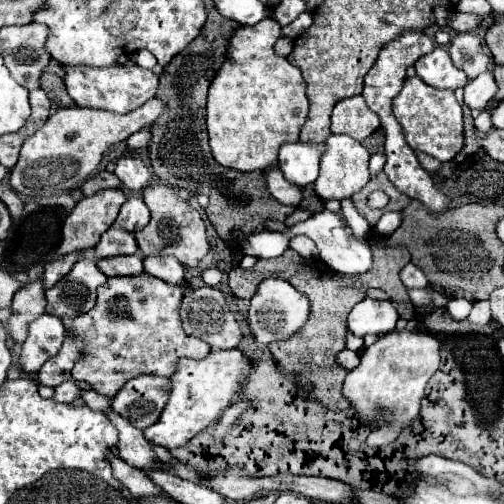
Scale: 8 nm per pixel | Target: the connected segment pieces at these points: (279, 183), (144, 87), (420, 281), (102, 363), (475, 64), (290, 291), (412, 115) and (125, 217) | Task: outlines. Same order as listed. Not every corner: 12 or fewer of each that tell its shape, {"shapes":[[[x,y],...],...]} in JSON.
{"shapes":[[[266,169],[268,191],[284,205],[298,205],[300,187],[280,169]],[[66,69],[78,107],[130,113],[156,95],[150,69]],[[412,263],[400,271],[408,289],[426,289],[426,275]],[[110,277],[72,377],[114,397],[136,375],[170,377],[210,345],[182,331],[182,287]],[[474,33],[456,35],[452,63],[478,77],[490,67],[490,49]],[[270,277],[250,299],[250,331],[264,345],[308,319],[308,299]],[[404,81],[394,115],[406,143],[438,161],[462,149],[452,89]],[[140,195],[122,205],[116,225],[136,233],[150,221]]]}

